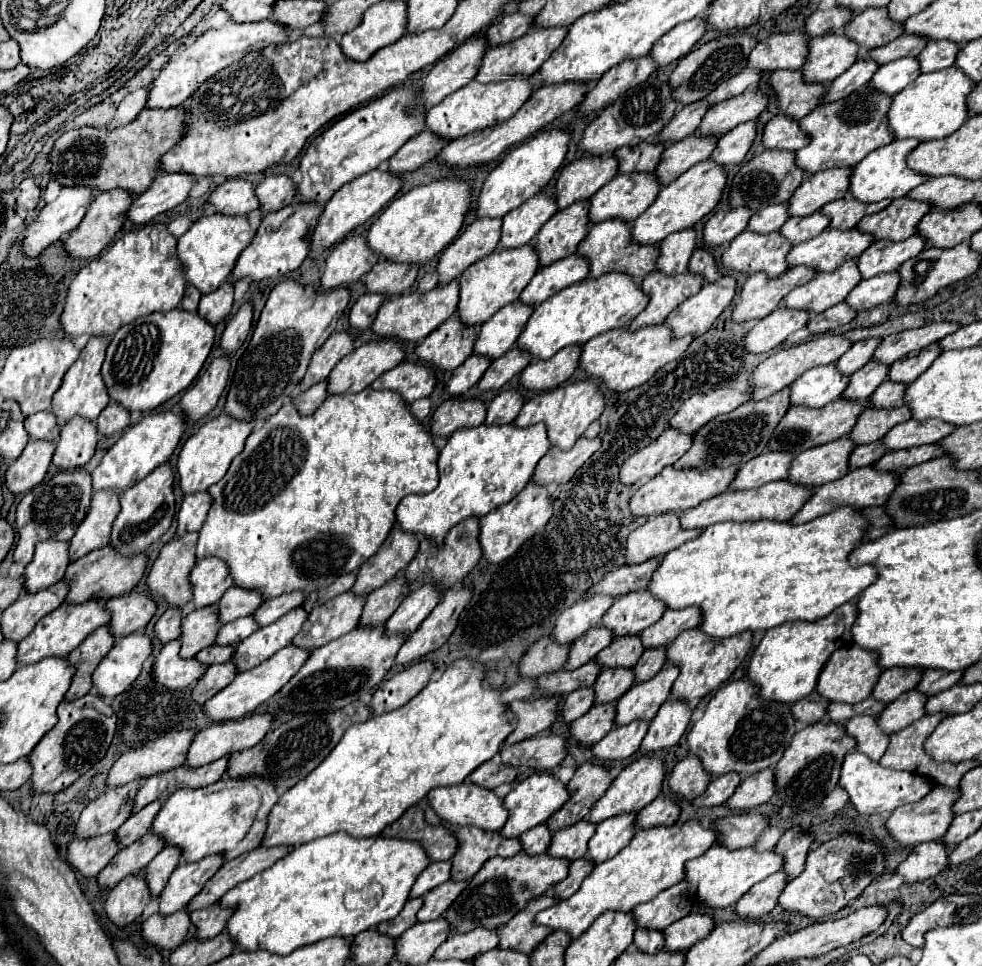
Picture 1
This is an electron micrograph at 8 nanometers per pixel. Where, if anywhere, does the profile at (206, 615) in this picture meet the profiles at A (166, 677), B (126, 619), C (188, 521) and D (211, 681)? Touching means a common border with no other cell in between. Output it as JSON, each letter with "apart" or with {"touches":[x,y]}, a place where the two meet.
{"A":{"touches":[179,650]},"B":"apart","C":"apart","D":"apart"}

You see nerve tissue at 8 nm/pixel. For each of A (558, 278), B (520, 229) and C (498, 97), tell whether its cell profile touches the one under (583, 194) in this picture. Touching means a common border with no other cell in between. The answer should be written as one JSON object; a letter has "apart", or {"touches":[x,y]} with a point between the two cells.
{"A":"apart","B":{"touches":[555,202]},"C":"apart"}

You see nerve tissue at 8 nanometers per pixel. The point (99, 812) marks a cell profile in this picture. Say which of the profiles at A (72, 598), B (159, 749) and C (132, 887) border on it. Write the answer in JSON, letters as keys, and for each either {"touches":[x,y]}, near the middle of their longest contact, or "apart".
{"A":"apart","B":{"touches":[123,784]},"C":"apart"}

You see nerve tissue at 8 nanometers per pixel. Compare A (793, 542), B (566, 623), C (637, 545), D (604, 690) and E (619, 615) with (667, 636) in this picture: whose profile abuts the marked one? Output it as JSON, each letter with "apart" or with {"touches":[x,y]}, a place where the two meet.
{"A":{"touches":[685,609]},"B":"apart","C":"apart","D":"apart","E":{"touches":[653,622]}}

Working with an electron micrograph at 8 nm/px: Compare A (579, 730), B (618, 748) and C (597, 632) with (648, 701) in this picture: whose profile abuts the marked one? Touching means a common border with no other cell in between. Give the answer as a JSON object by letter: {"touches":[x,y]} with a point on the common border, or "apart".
{"A":{"touches":[614,714]},"B":{"touches":[631,722]},"C":"apart"}

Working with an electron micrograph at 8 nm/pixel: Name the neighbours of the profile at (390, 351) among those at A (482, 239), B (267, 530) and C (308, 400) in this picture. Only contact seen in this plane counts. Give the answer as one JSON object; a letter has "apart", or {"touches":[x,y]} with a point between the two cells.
{"A":"apart","B":{"touches":[349,392]},"C":{"touches":[326,388]}}

